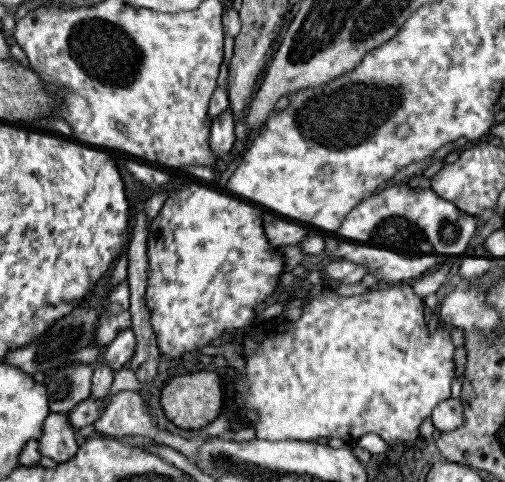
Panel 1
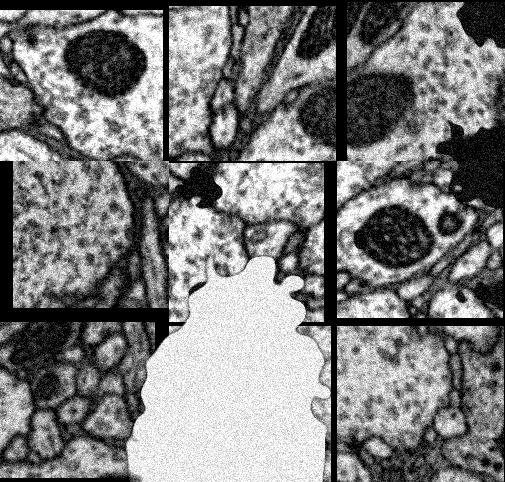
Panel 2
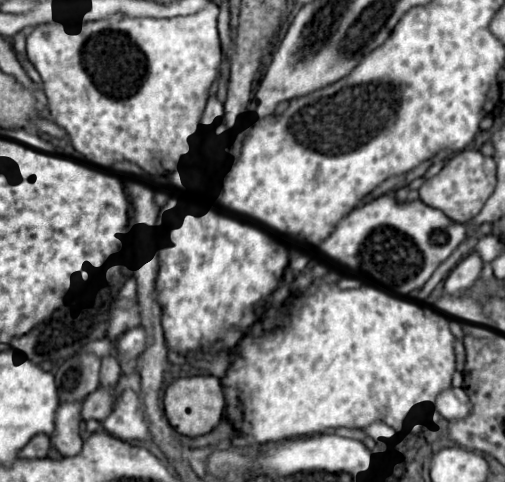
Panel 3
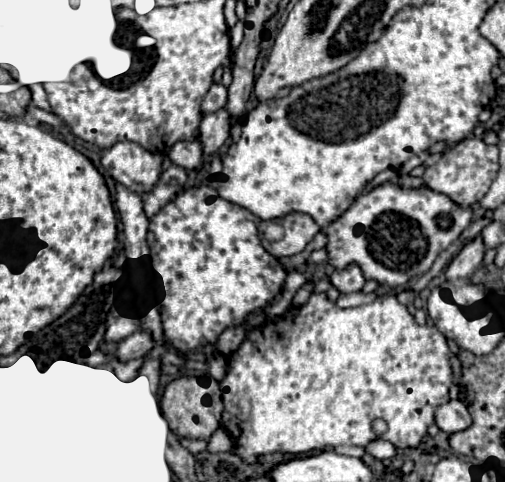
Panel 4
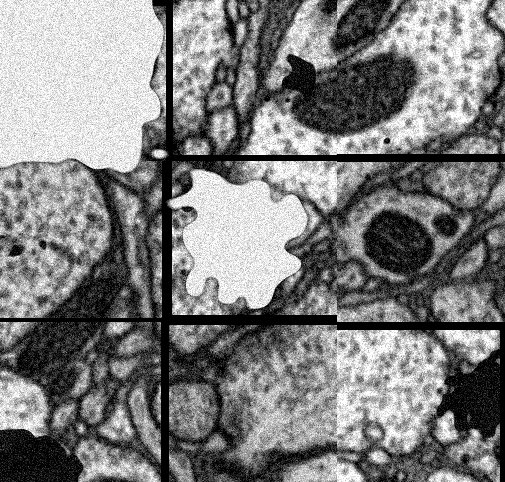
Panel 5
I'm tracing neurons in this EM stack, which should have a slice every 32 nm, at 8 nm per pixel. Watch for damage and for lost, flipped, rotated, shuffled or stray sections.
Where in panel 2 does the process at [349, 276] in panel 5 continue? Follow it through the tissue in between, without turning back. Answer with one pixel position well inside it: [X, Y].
[315, 286]

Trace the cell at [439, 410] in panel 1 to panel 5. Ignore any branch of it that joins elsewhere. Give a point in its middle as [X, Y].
[448, 430]

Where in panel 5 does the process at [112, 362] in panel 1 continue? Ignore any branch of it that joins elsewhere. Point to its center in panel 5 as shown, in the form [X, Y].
[139, 341]

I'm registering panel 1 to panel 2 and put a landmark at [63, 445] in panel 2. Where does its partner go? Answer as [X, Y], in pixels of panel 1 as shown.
[77, 447]

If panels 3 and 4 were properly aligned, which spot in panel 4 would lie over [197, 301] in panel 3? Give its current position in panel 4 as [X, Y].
[197, 302]

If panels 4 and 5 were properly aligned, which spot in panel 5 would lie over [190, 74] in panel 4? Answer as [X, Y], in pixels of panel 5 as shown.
[193, 70]

